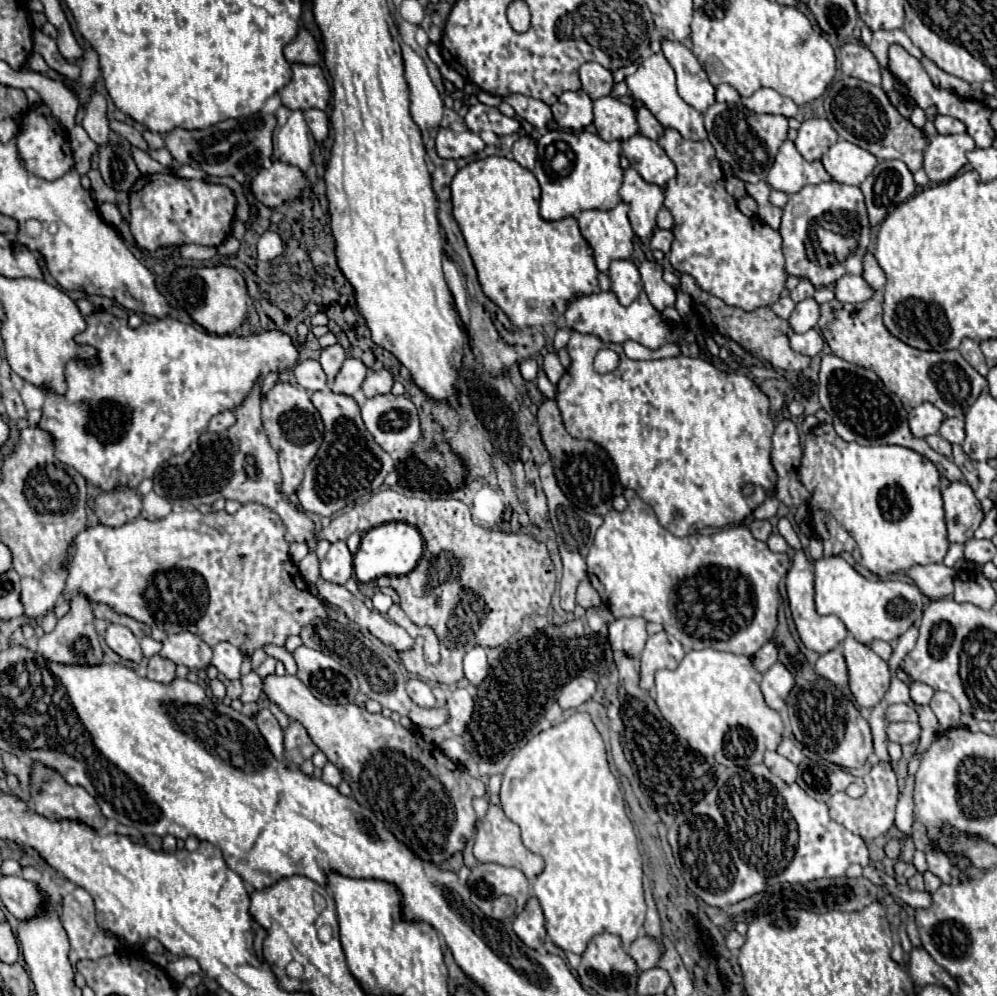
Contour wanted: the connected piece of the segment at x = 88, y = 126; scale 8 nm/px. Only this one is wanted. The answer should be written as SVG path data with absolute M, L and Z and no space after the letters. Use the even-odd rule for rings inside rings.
M95 92L93 98L91 98L91 104L87 104L87 112L85 112L85 118L83 118L83 128L97 146L105 146L107 138L109 138L109 126L107 126L105 110L107 110L105 96Z

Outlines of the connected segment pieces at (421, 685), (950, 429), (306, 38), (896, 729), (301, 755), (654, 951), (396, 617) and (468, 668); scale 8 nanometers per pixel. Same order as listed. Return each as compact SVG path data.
M417 678L407 680L407 694L421 708L433 708L435 706L435 698L431 694L431 686L425 684L423 680L417 680Z
M945 418L941 424L939 434L951 442L951 444L961 444L965 438L965 430L963 430L963 422L959 418Z
M299 28L295 40L285 46L283 50L287 62L301 62L301 64L317 64L319 62L319 48L313 34L307 28Z
M889 722L887 724L887 740L889 742L897 742L901 746L905 744L911 744L919 738L919 724L913 724L913 722Z
M291 722L283 732L285 732L283 734L285 760L301 766L303 760L311 758L317 752L317 746L311 742L311 738L307 736L305 728L299 722Z
M639 936L629 946L627 954L631 954L631 958L635 958L635 964L639 966L639 972L645 972L645 970L649 970L657 964L659 954L661 954L661 946L647 936Z
M393 604L391 608L389 608L389 612L387 612L387 618L391 620L391 622L395 622L395 624L399 624L401 628L405 628L413 638L417 638L419 634L421 634L421 628L417 628L417 626L413 626L413 622L405 616L405 612L397 606L397 604Z
M475 646L471 648L465 658L463 658L463 672L465 672L465 678L473 684L479 684L483 682L483 678L487 676L487 656L485 656L485 650L481 646Z

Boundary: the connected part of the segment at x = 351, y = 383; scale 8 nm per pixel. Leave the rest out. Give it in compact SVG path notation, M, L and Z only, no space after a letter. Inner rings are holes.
M349 358L343 362L339 374L335 376L335 382L331 386L331 390L335 394L347 394L347 396L353 396L359 388L361 388L361 382L365 380L367 376L367 368L361 360L357 358Z

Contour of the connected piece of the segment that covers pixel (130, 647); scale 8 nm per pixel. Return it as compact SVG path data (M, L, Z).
M109 624L107 630L105 630L105 642L107 646L117 652L121 658L125 660L131 660L135 664L141 662L143 654L141 654L141 648L139 648L139 640L133 636L133 632L125 626L119 626L119 624Z

